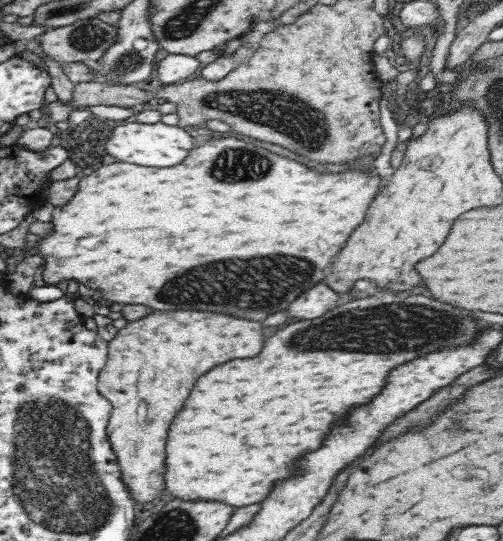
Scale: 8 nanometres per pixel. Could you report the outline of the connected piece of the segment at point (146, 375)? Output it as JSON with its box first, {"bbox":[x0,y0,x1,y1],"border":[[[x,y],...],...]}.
{"bbox":[97,310,262,502],"border":[[[176,310],[176,312],[151,312],[121,328],[108,343],[107,361],[98,375],[97,390],[112,403],[112,412],[106,434],[110,445],[120,460],[122,481],[136,502],[150,502],[164,492],[164,446],[168,428],[176,412],[184,406],[194,382],[218,364],[232,358],[252,358],[262,350],[262,322],[226,316],[220,312],[198,312],[198,310]]]}

